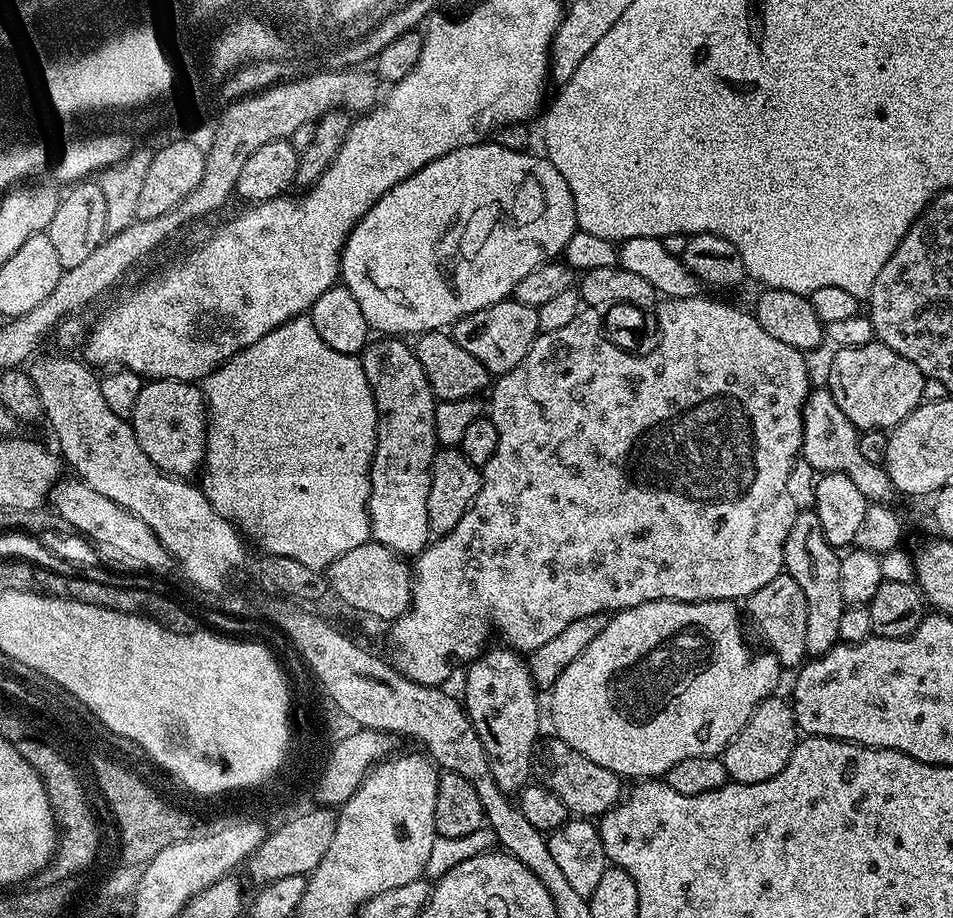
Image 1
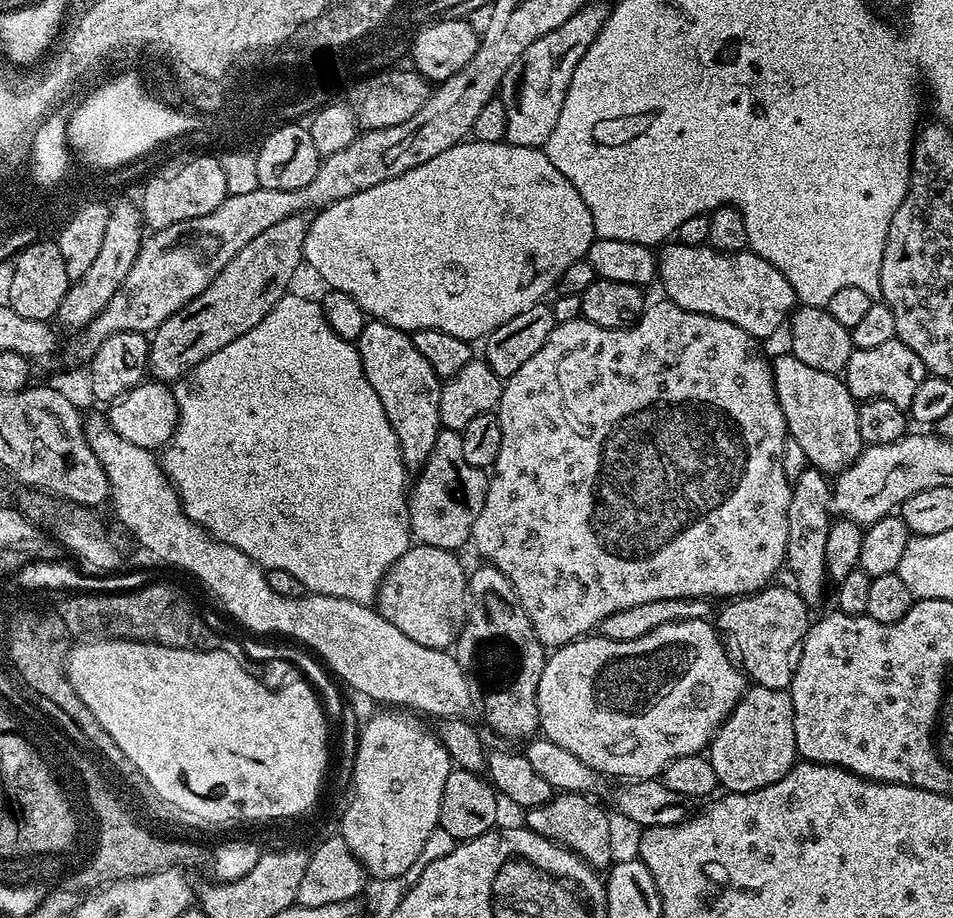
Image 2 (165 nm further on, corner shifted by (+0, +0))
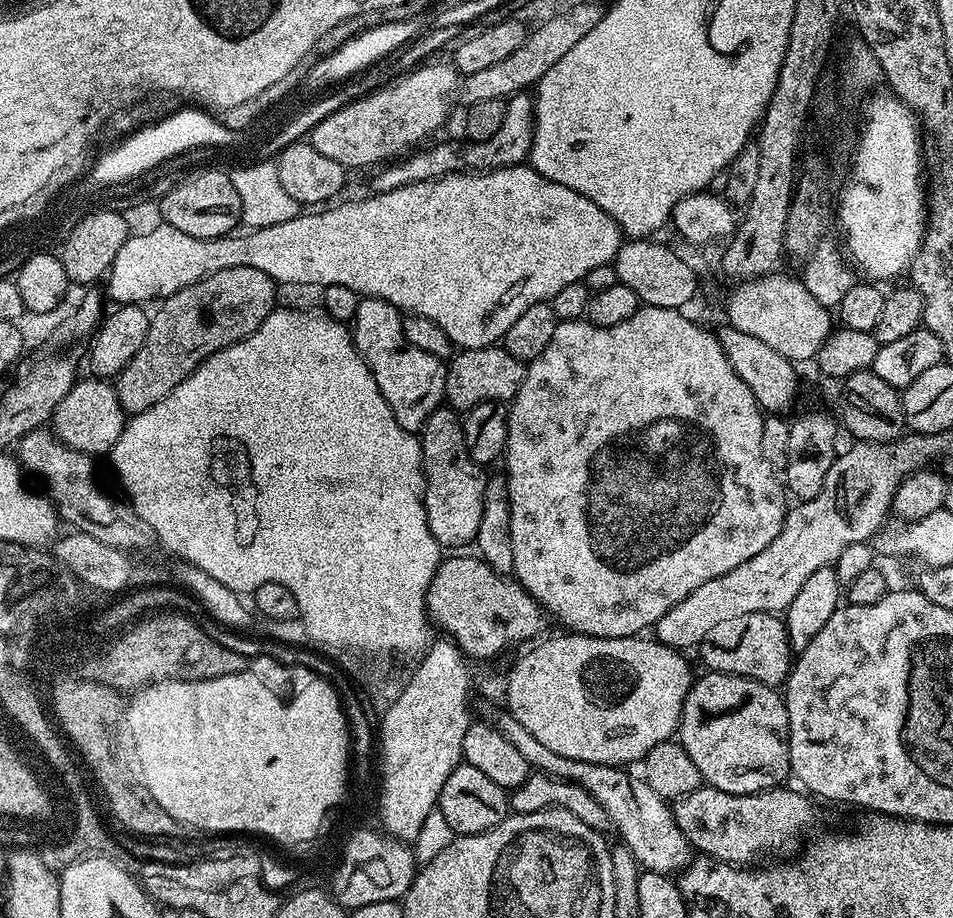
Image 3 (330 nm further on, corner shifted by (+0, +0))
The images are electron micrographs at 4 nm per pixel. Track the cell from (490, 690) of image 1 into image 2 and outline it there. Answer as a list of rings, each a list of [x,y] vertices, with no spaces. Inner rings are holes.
[[[487,562],[477,563],[476,569],[471,569],[468,572],[468,617],[462,626],[460,636],[457,638],[454,645],[454,655],[456,661],[462,666],[462,670],[469,674],[475,672],[489,672],[492,675],[492,685],[484,692],[484,697],[479,697],[478,708],[484,711],[484,720],[497,732],[500,736],[505,736],[508,740],[521,740],[527,742],[540,732],[540,719],[538,718],[538,681],[542,679],[542,670],[544,669],[544,662],[546,659],[546,649],[543,642],[538,638],[538,634],[534,630],[534,626],[530,622],[530,618],[526,614],[526,610],[522,606],[522,602],[518,598],[518,594],[514,590],[514,586],[510,582],[510,578],[506,578],[506,574],[502,574],[502,570],[495,568],[493,564]]]

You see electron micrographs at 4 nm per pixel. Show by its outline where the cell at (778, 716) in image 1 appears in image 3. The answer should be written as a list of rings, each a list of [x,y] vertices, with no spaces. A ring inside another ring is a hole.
[[[729,672],[703,673],[705,676],[693,679],[689,688],[678,729],[678,742],[690,754],[690,762],[698,766],[701,781],[707,787],[726,790],[726,794],[754,794],[775,788],[789,779],[788,767],[788,711],[783,695],[773,685],[763,684],[745,676]]]

